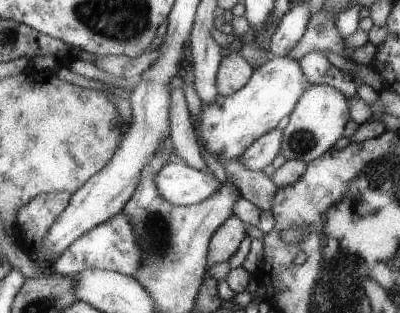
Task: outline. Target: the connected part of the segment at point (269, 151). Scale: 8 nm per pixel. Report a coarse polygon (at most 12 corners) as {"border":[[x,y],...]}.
{"border":[[284,125],[260,136],[242,156],[263,171],[282,154]]}

